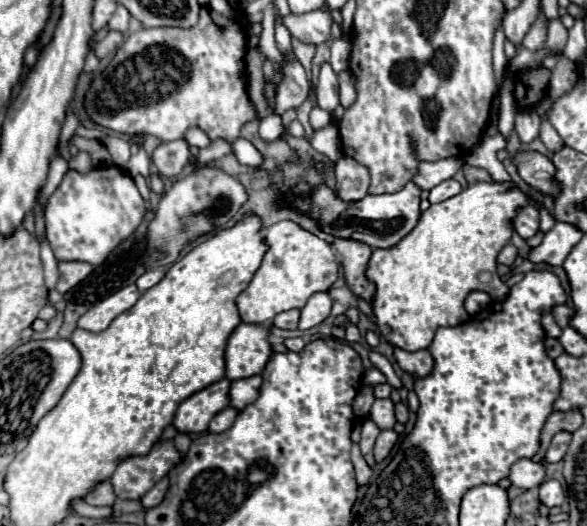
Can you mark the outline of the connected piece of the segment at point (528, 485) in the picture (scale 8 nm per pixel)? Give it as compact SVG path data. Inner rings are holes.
M518 459L510 469L510 483L520 489L532 489L538 487L544 481L546 473L540 463L534 463L532 459Z

